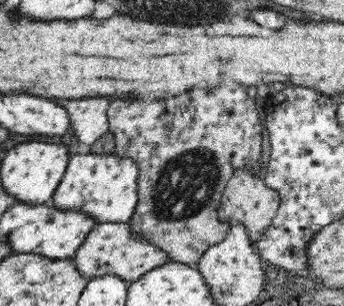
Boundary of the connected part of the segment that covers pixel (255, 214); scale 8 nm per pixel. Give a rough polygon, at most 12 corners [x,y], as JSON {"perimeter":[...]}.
{"perimeter":[[237,169],[219,221],[241,223],[255,248],[280,199],[258,175]]}

